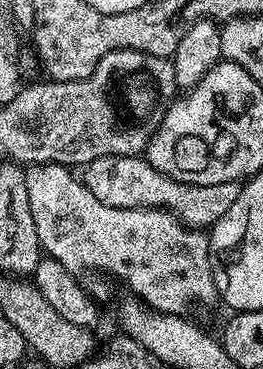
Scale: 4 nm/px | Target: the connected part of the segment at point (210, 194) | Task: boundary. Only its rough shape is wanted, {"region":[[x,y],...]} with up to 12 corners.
{"region":[[145,155],[88,162],[80,179],[104,206],[164,208],[209,229],[242,184],[196,186]]}

